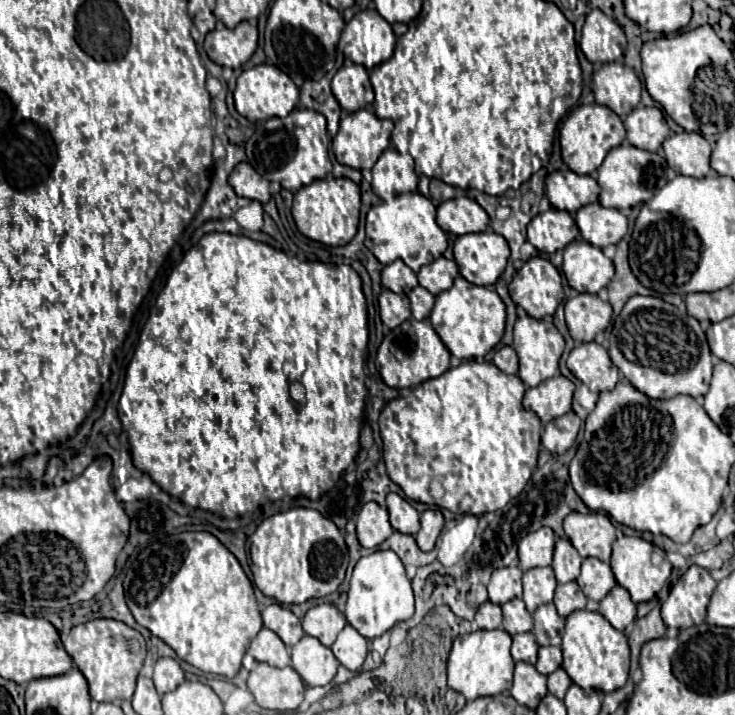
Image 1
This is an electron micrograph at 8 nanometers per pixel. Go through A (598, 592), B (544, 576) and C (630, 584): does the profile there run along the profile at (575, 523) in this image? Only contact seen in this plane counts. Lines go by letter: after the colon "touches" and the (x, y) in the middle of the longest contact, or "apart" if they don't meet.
A: touches (596, 558)
B: apart
C: touches (611, 547)

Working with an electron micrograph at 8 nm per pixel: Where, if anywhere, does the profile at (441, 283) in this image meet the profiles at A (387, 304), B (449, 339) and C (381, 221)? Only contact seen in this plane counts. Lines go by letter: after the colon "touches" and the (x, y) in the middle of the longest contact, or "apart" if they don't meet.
A: apart
B: touches (448, 288)
C: touches (429, 262)

